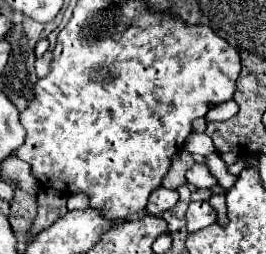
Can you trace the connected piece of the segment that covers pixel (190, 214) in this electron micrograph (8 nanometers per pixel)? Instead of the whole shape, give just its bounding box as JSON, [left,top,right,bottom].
[185,201,217,233]

